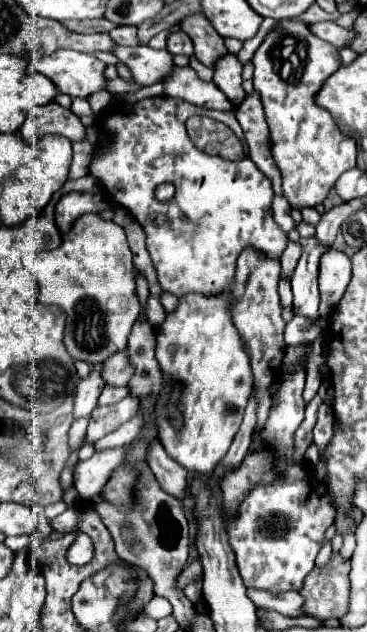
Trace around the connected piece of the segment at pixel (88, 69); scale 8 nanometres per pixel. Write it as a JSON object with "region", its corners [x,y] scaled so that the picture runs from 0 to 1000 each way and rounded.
{"region":[[[158,79],[142,89],[114,89],[93,98],[84,98],[84,87],[76,93],[76,114],[131,120],[158,146],[185,149],[191,155],[234,158],[251,149],[289,142],[289,101],[262,89],[218,85],[207,79]]]}

